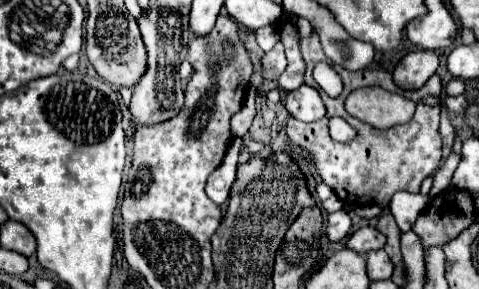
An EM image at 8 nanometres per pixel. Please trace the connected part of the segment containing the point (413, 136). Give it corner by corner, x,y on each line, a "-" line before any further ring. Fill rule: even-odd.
313,28
313,32
311,32
309,38
301,38
301,54
303,54
303,60
307,64
305,84
309,84
309,86
313,86
313,88
319,90
319,94
321,94
321,98
323,98
323,102
327,106
327,116
323,120
311,122
311,124
305,124
305,122
289,118
285,132
287,132
289,140
295,146
299,146
299,148
303,148
303,150
307,150
311,154
311,158
315,162
315,168
317,168
317,174
321,176
321,180
335,192
335,196
343,204
349,204
349,206
377,204
377,206
387,208
391,196
397,190
419,192
421,182
437,170
439,160
441,160
441,136
439,136
441,104
429,106
429,104
423,102
427,96
441,98
443,84
441,84
439,76
437,74
431,76
421,90
401,92
405,96
413,96
413,100
417,102
417,112
415,112
415,116
407,124
391,126
387,130
379,130
379,128
373,128
371,124
365,124
365,122
353,118
351,114
347,114
347,110
343,108
343,104
345,104
345,98
347,98
347,94
351,90
363,88
363,86
381,86
381,88
385,88
389,92
399,92
401,88
395,86
395,82
391,78
391,72
387,72
387,70
371,70
371,68
365,68
361,72
351,72
351,70
347,70
347,68
339,66
339,64
333,64
333,68
341,74
341,78
345,82
345,88
343,88
343,92
337,98
331,98
331,96
325,94
323,88
317,86
317,82
311,76
311,70
313,70
313,66
317,62
329,62
331,64
331,60
325,56
325,52
321,48
319,34
315,32
315,28
-
329,116
341,116
341,118
345,118
357,130
357,138
351,140
351,142
347,142
347,144
331,140
329,126
327,126
327,118

